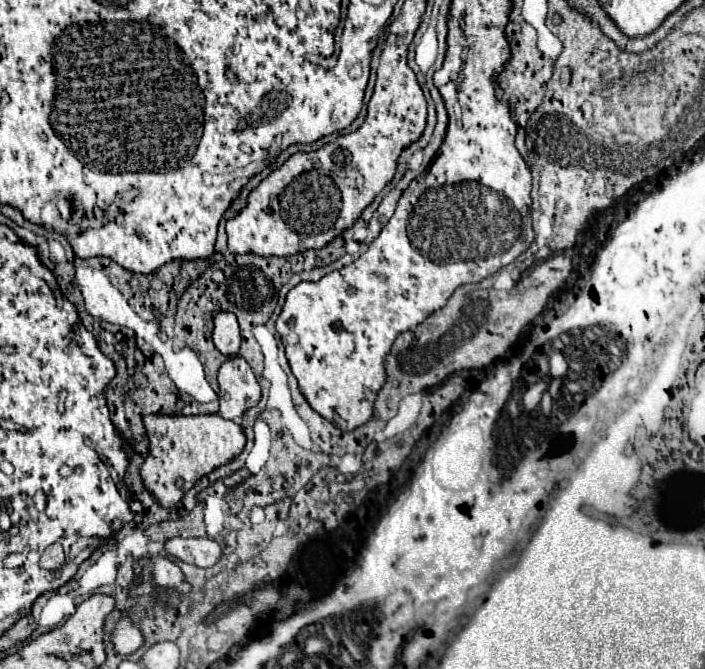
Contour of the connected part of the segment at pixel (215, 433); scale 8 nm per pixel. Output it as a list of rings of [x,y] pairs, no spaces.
[[[192,415],[192,417],[144,417],[144,427],[148,431],[150,455],[144,459],[140,477],[144,487],[154,495],[160,507],[172,509],[200,477],[212,473],[214,469],[230,463],[238,457],[246,445],[244,427],[226,421],[220,415]]]

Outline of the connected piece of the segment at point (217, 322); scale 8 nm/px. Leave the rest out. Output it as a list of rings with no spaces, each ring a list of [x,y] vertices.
[[[218,313],[214,319],[214,333],[212,333],[214,345],[220,353],[226,357],[234,357],[240,347],[240,329],[238,321],[232,313]]]

